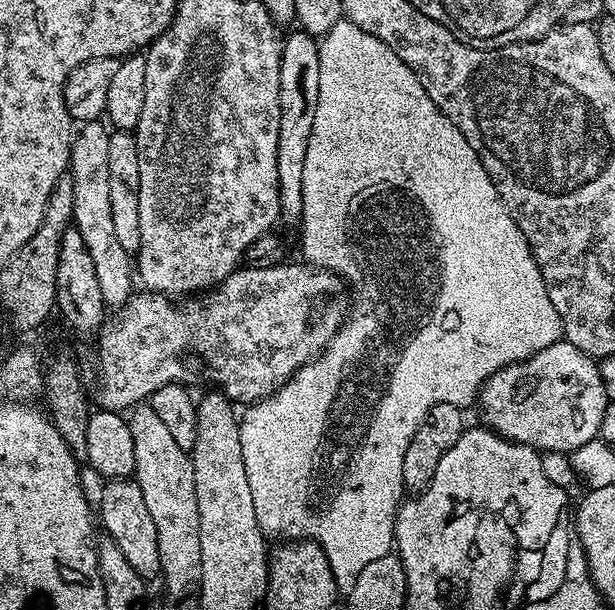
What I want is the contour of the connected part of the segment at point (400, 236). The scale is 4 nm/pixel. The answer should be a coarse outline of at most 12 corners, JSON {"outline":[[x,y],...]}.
{"outline":[[346,18],[303,259],[354,307],[239,417],[347,594],[430,409],[562,338],[462,130]]}

